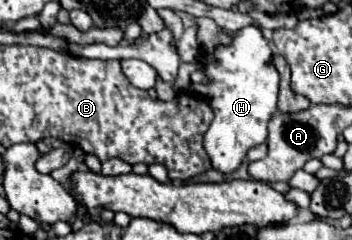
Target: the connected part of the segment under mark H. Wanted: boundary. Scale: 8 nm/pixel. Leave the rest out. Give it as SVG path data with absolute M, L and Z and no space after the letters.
M246 25L236 33L230 33L232 41L228 45L218 45L214 47L214 61L204 61L204 73L208 77L206 83L196 83L190 85L190 91L202 99L206 99L212 107L214 119L204 135L204 149L212 161L212 167L218 169L220 173L232 173L238 169L238 165L244 161L246 151L250 147L262 145L266 141L266 125L270 117L276 111L276 101L278 101L278 71L274 69L272 63L272 49L270 43L264 39L264 33L258 25Z

